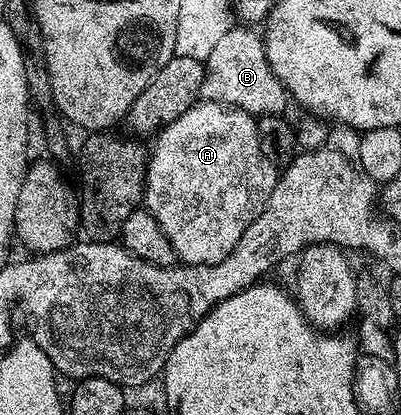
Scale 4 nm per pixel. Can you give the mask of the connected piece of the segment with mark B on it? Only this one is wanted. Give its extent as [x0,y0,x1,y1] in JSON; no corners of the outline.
[201,27,287,115]

